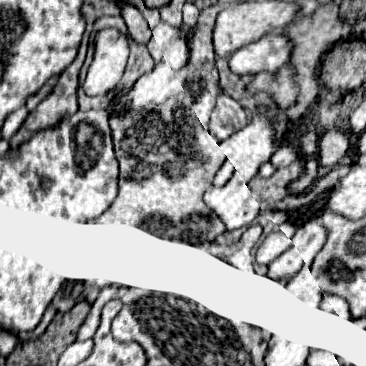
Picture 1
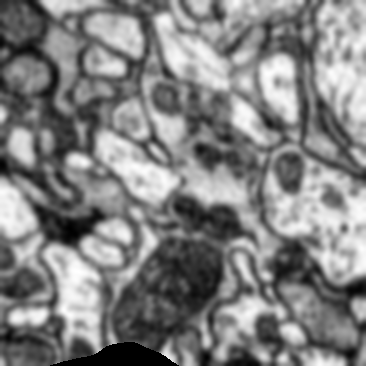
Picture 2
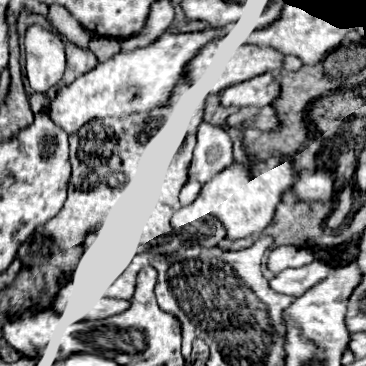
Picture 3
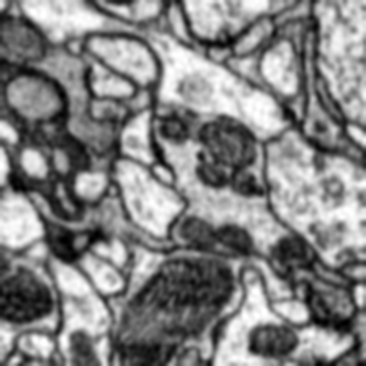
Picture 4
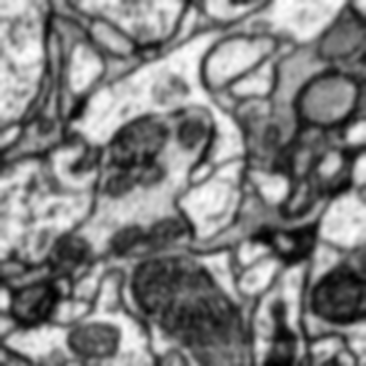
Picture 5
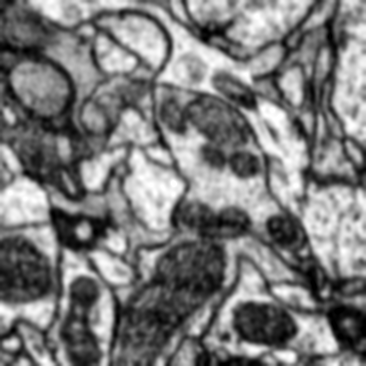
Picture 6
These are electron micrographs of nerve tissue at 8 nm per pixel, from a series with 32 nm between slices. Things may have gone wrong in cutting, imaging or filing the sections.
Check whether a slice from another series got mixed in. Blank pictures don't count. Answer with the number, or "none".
none

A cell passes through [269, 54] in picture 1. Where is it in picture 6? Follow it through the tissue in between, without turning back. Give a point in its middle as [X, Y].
[114, 61]

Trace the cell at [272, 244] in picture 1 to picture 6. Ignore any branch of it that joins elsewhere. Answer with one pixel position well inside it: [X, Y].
[113, 240]

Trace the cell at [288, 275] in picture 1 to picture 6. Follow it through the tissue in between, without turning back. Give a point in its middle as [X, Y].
[113, 270]

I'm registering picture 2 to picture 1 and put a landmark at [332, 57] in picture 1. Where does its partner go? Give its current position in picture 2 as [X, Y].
[41, 69]

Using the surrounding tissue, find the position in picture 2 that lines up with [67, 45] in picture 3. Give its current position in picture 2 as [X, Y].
[254, 68]

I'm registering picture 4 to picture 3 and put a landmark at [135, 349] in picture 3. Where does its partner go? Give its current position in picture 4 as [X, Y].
[265, 351]

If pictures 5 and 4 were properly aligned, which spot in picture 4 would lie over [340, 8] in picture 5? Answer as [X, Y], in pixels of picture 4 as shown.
[25, 8]

